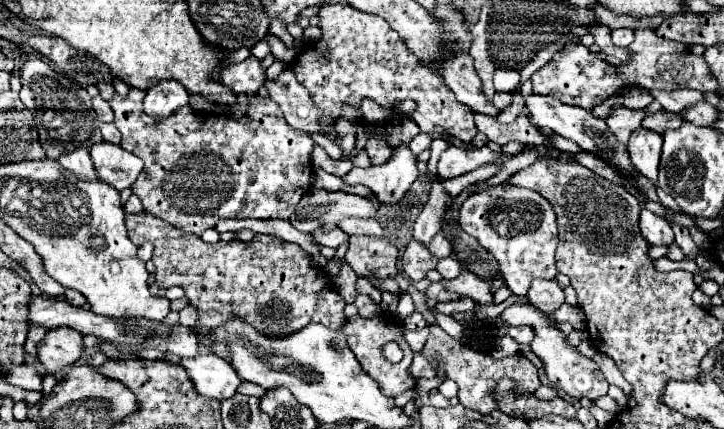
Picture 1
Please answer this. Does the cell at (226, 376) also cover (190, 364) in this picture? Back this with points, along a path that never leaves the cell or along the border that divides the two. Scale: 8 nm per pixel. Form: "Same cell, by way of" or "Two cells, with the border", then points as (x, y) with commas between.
Same cell, by way of (208, 372)

